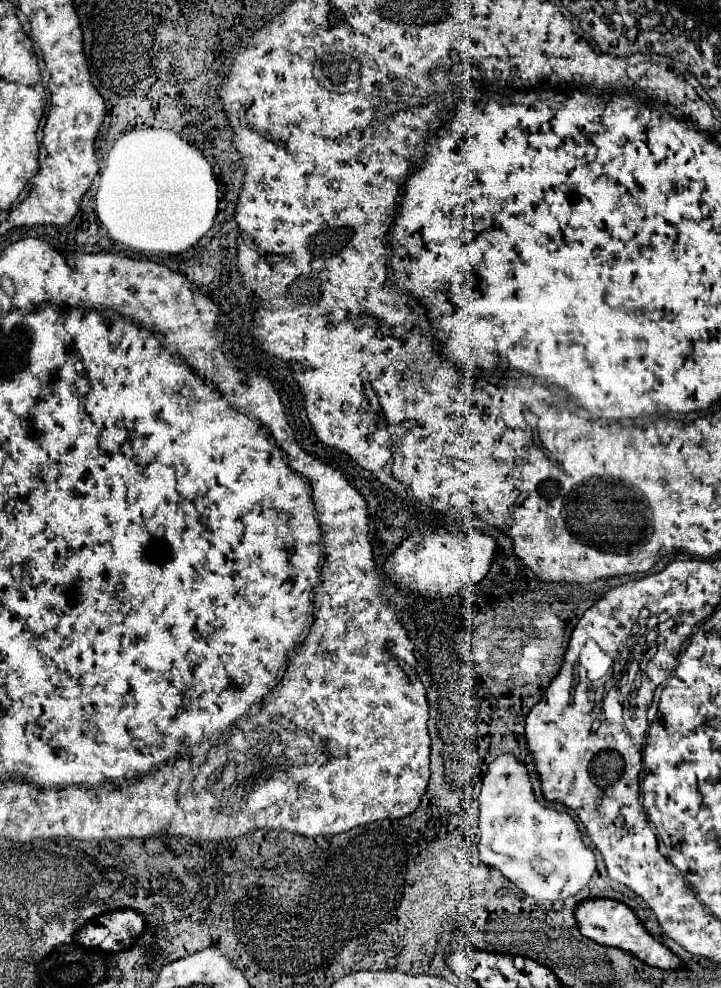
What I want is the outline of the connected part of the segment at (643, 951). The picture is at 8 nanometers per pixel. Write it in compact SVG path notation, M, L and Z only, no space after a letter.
M586 899L586 901L576 905L574 919L576 919L576 925L578 925L580 933L584 937L600 943L600 945L630 951L632 955L636 955L638 959L642 959L644 963L648 963L652 967L664 967L664 969L682 967L682 961L668 947L664 947L660 941L652 939L652 935L642 927L642 923L634 915L634 911L620 901L614 901L614 899Z

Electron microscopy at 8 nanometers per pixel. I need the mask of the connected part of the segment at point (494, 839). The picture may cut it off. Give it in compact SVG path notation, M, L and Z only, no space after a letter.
M512 753L496 755L482 779L478 849L484 865L498 869L538 901L576 895L596 871L594 853L584 845L572 817L564 811L546 809L536 801L524 761Z

